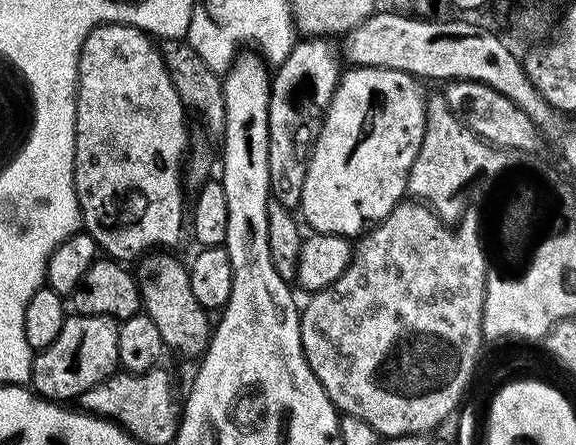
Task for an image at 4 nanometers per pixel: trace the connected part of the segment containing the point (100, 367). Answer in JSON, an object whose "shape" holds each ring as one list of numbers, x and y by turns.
{"shape":[[80,313,68,315,61,327,61,335,57,335,57,339,53,339,53,343,49,343,49,347,38,350,32,356,30,388,40,397,47,398,48,401,71,403,85,391,89,391,89,387,97,387,97,383,109,379,120,368,117,355,118,330,119,322,114,317,81,315]]}

